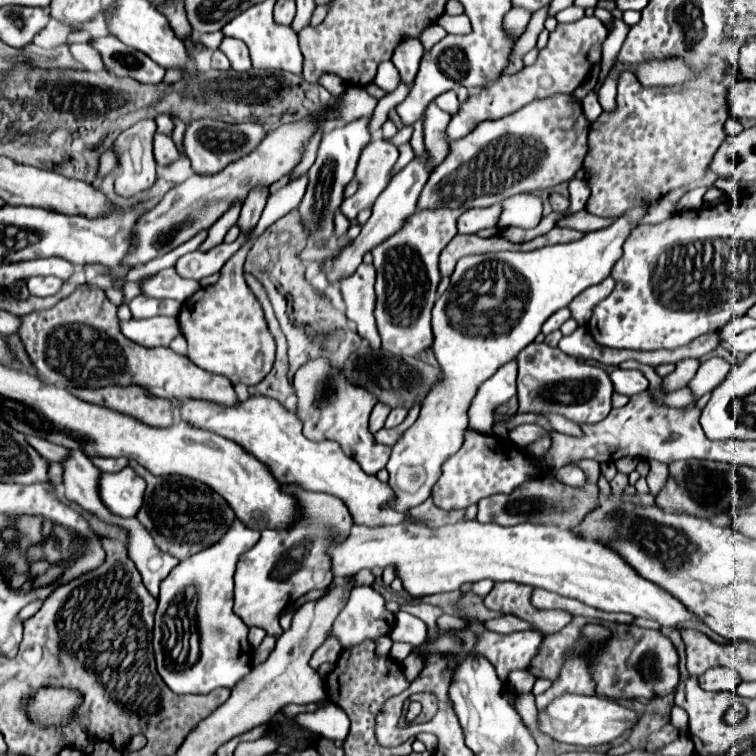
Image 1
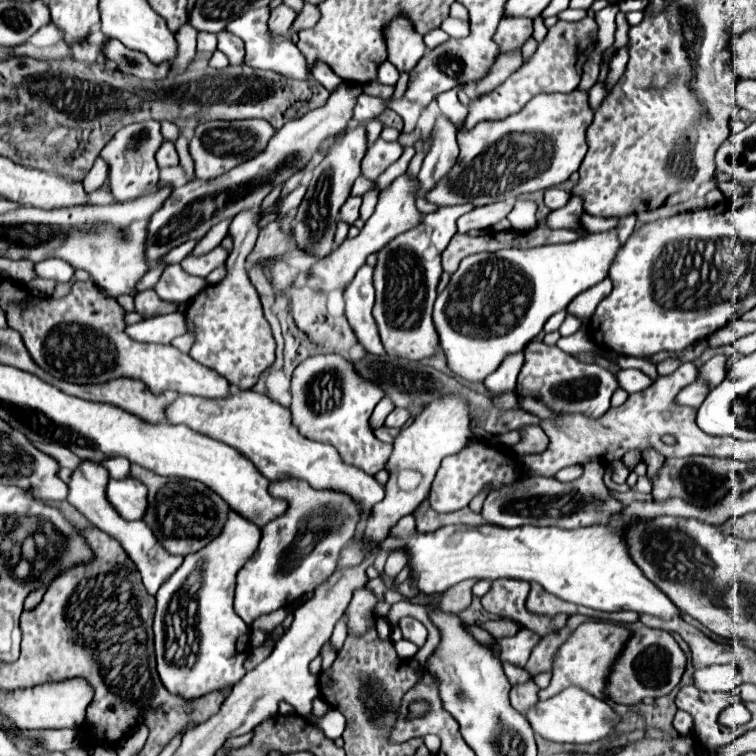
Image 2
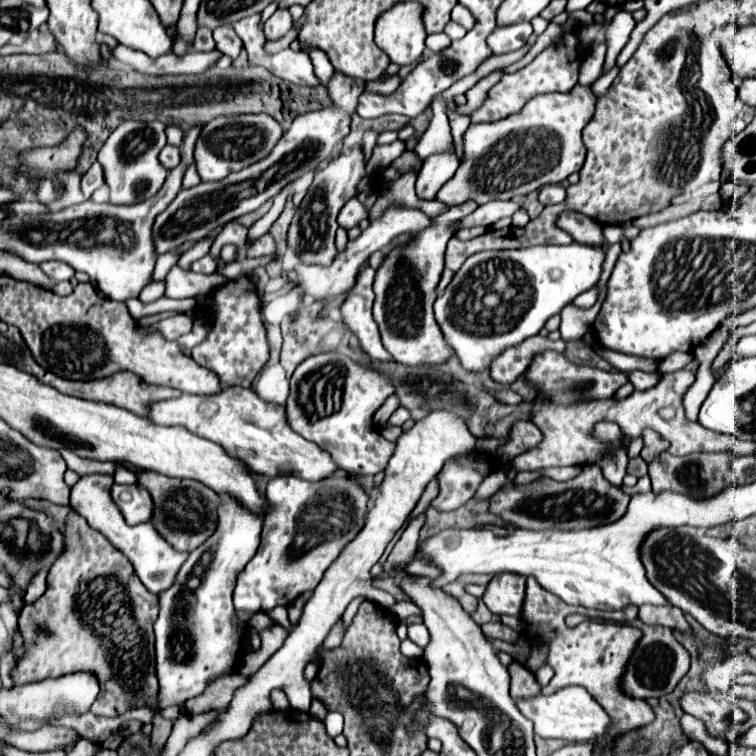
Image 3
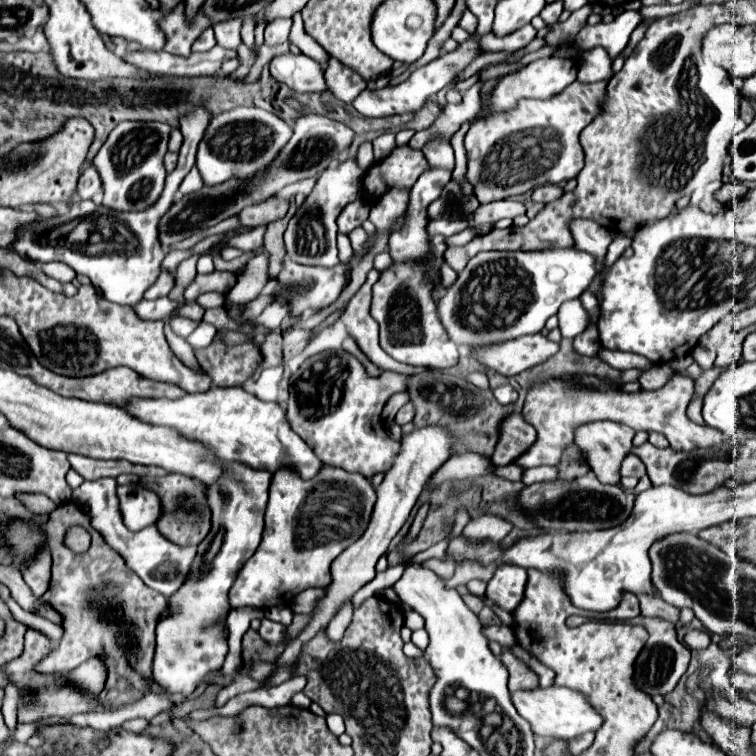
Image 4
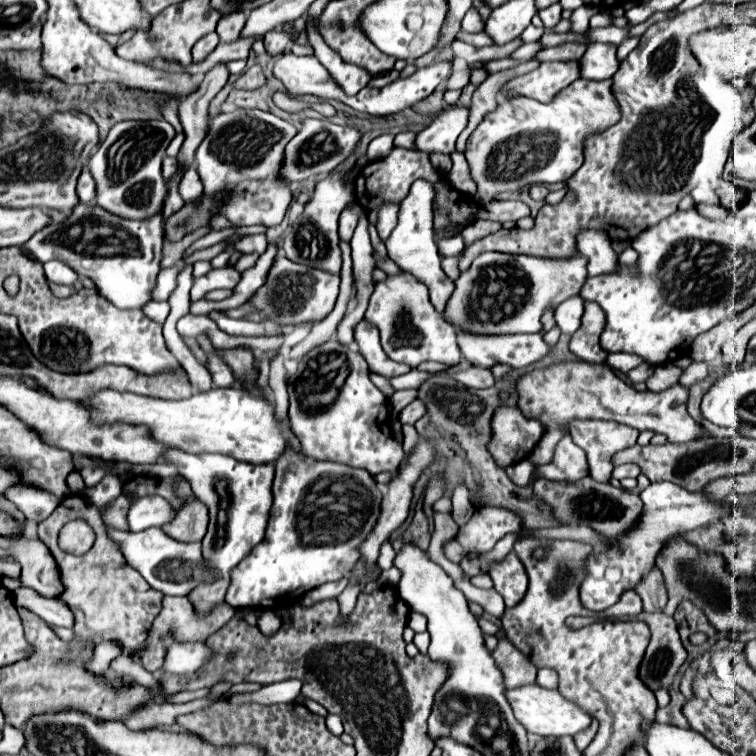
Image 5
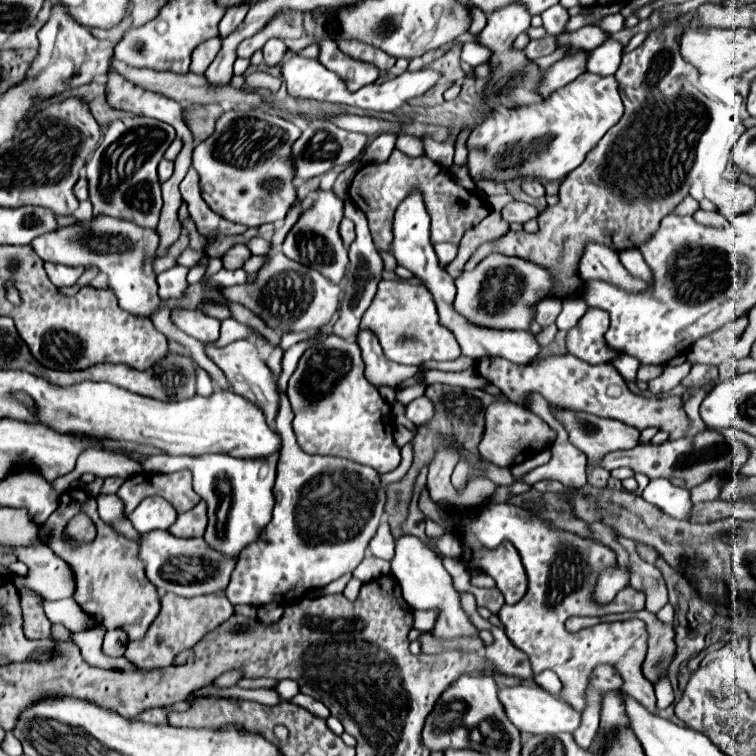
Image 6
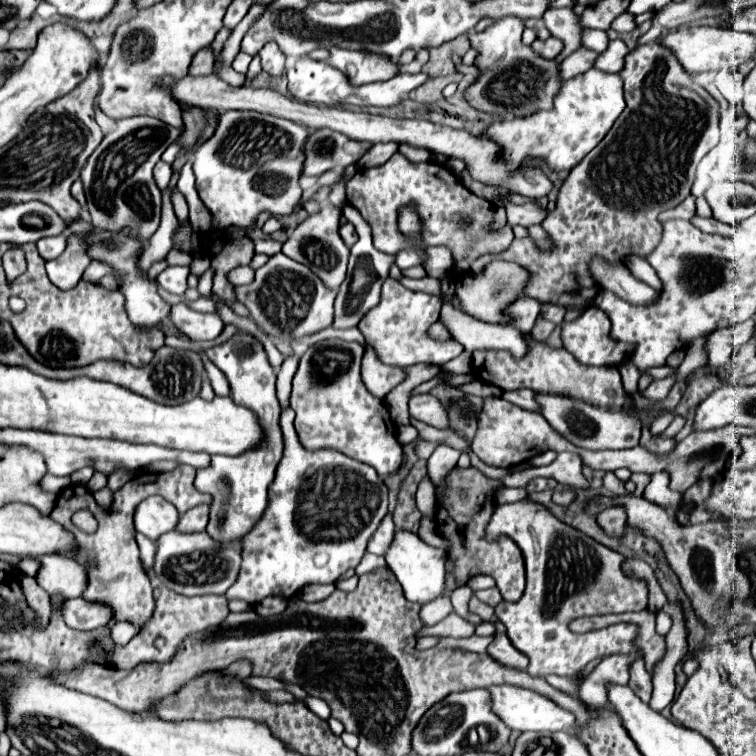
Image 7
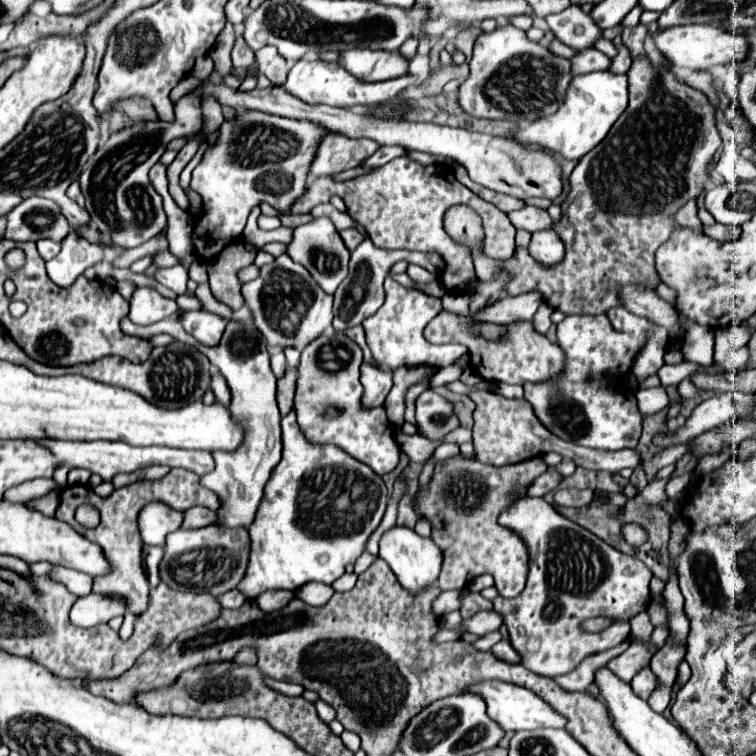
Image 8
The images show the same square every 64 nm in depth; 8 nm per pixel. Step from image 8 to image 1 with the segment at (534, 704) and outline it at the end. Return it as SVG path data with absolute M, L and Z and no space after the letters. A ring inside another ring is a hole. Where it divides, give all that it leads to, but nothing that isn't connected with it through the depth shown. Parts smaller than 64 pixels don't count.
M564 694L552 700L542 712L538 712L538 730L548 734L556 742L576 744L576 746L598 746L608 744L618 738L624 730L636 726L636 714L616 700L602 696L580 696L580 694Z

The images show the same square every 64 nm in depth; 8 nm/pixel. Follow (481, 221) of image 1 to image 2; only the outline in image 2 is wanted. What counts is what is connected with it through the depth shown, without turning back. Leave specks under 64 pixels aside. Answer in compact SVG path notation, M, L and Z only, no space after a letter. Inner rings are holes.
M514 200L474 208L472 212L468 212L468 214L464 214L460 218L460 232L464 234L464 232L468 232L472 228L478 228L478 230L492 228L496 222L500 222L502 218L508 216L508 212L512 210L512 204L514 204Z

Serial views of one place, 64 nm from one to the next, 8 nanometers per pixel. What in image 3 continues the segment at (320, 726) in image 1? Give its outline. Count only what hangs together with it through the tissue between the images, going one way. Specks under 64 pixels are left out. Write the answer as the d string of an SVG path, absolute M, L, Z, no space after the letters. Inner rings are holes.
M328 712L328 716L324 718L324 724L326 724L326 730L328 730L328 734L332 738L336 738L338 734L342 734L344 720L342 720L342 716L338 712Z

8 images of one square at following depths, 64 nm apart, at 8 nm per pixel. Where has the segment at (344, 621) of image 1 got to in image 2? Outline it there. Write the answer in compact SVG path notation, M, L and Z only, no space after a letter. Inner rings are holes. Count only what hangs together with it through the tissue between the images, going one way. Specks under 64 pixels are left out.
M368 588L354 592L354 598L352 598L350 606L346 608L346 614L350 616L350 624L348 624L350 634L360 636L374 624L374 616L376 616L374 606L376 606L376 602L378 602L378 598Z

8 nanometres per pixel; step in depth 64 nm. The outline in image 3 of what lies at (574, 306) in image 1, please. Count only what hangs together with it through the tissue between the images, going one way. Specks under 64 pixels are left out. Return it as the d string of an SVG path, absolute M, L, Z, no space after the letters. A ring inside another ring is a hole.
M590 288L588 292L582 292L582 294L574 300L574 304L580 306L580 308L592 308L592 306L596 304L596 300L598 300L598 292L596 292L596 288Z

